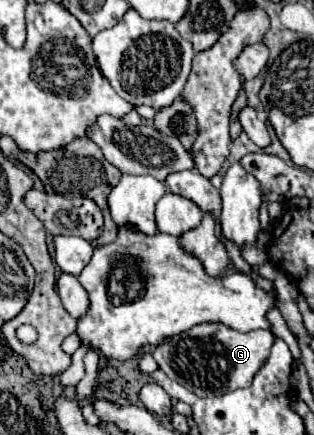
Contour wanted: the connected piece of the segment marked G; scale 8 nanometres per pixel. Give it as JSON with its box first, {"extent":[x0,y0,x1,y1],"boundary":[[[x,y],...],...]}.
{"extent":[154,322,276,396],"boundary":[[[204,322],[178,336],[172,336],[170,340],[164,340],[154,350],[154,360],[158,362],[160,370],[166,372],[166,376],[196,396],[222,396],[226,392],[252,384],[254,376],[270,356],[274,338],[276,336],[270,330],[238,332],[220,322]]]}

